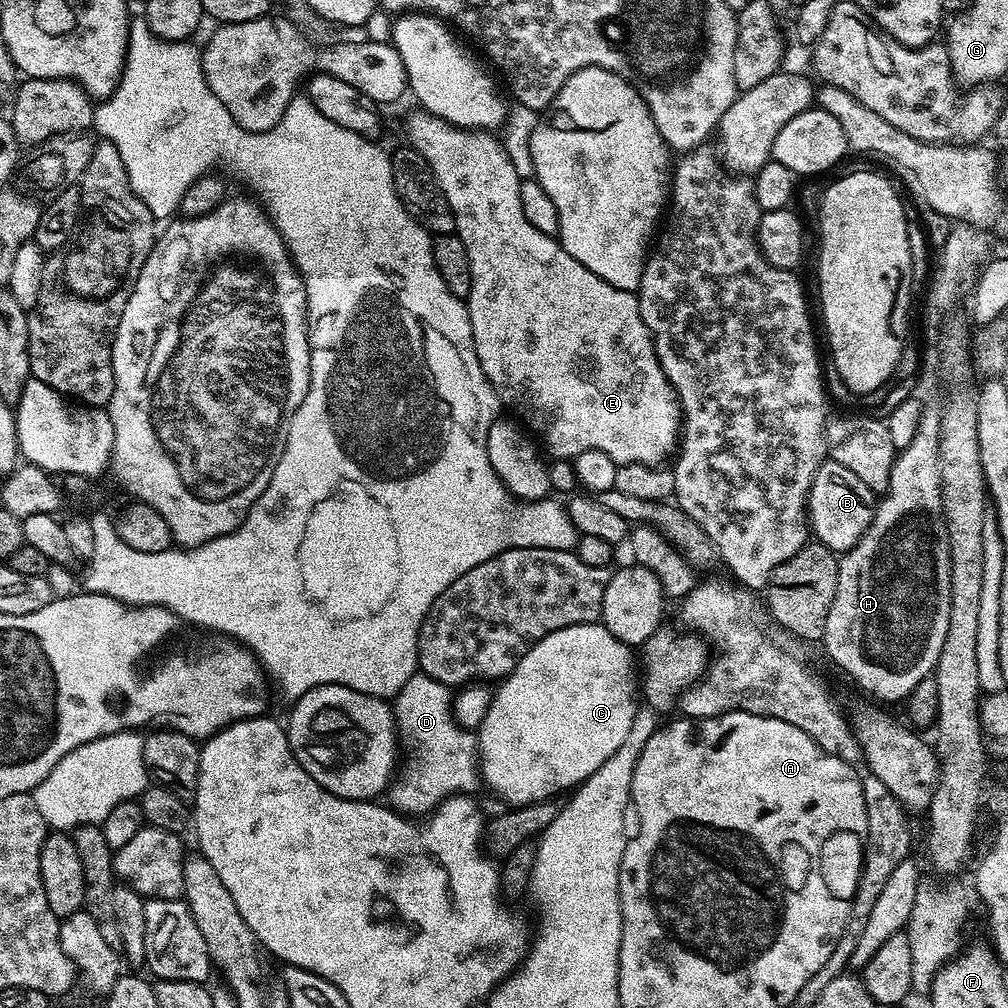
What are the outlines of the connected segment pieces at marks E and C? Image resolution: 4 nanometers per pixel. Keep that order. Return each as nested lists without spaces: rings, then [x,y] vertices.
[[[415,110],[408,116],[408,140],[411,147],[426,158],[442,194],[446,194],[446,202],[454,214],[456,223],[454,232],[459,236],[462,246],[466,246],[466,254],[470,258],[470,294],[466,297],[468,305],[468,317],[474,334],[474,350],[478,354],[478,362],[486,374],[486,378],[492,383],[500,398],[501,405],[513,408],[534,431],[540,435],[539,443],[549,448],[551,454],[557,460],[572,460],[583,452],[601,452],[606,454],[615,464],[650,464],[660,466],[665,463],[668,455],[671,457],[677,451],[682,440],[682,409],[680,400],[676,396],[676,389],[666,378],[662,366],[656,357],[656,348],[652,345],[652,335],[642,322],[640,313],[640,301],[636,292],[618,290],[610,286],[598,274],[586,270],[582,262],[570,258],[566,250],[560,244],[559,239],[542,234],[542,230],[534,230],[530,222],[526,222],[526,214],[522,214],[522,198],[520,197],[520,182],[522,177],[516,173],[514,166],[510,166],[510,158],[506,154],[503,143],[496,140],[491,131],[469,130],[455,128],[437,116],[423,110]]]
[[[599,623],[579,624],[563,628],[542,638],[542,642],[535,644],[521,658],[515,670],[504,677],[502,683],[495,689],[490,710],[478,729],[478,772],[483,783],[488,783],[505,800],[505,805],[534,804],[559,797],[559,792],[567,793],[569,790],[575,789],[583,784],[586,778],[590,778],[590,774],[594,774],[594,770],[598,770],[598,766],[602,766],[602,762],[606,762],[606,758],[610,758],[610,754],[614,754],[614,750],[618,750],[618,746],[622,746],[622,741],[626,739],[626,734],[629,732],[631,724],[634,723],[634,714],[638,707],[638,668],[637,665],[636,668],[632,665],[632,652],[633,649],[629,645],[614,638],[614,634],[610,634]]]

